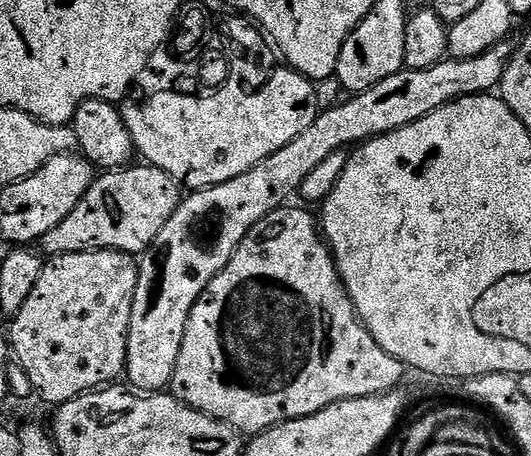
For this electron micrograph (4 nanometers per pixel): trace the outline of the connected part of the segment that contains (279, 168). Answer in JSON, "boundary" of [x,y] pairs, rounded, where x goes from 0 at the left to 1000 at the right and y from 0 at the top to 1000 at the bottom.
{"boundary":[[[957,88],[942,92],[908,114],[908,123],[846,125],[817,140],[817,149],[753,154],[685,206],[657,213],[657,224],[648,219],[620,241],[605,241],[569,298],[516,333],[516,342],[493,360],[471,368],[471,377],[456,377],[456,386],[441,386],[441,395],[426,395],[426,404],[363,417],[341,432],[328,474],[313,482],[313,500],[298,509],[290,535],[271,550],[260,575],[260,632],[252,640],[234,800],[239,844],[266,866],[299,864],[322,849],[350,711],[380,640],[388,640],[403,605],[433,579],[471,500],[537,450],[548,436],[542,432],[563,419],[569,395],[576,395],[614,342],[676,322],[695,303],[795,263],[795,254],[832,237],[842,224],[932,200],[968,116],[966,94],[960,94]]]}

